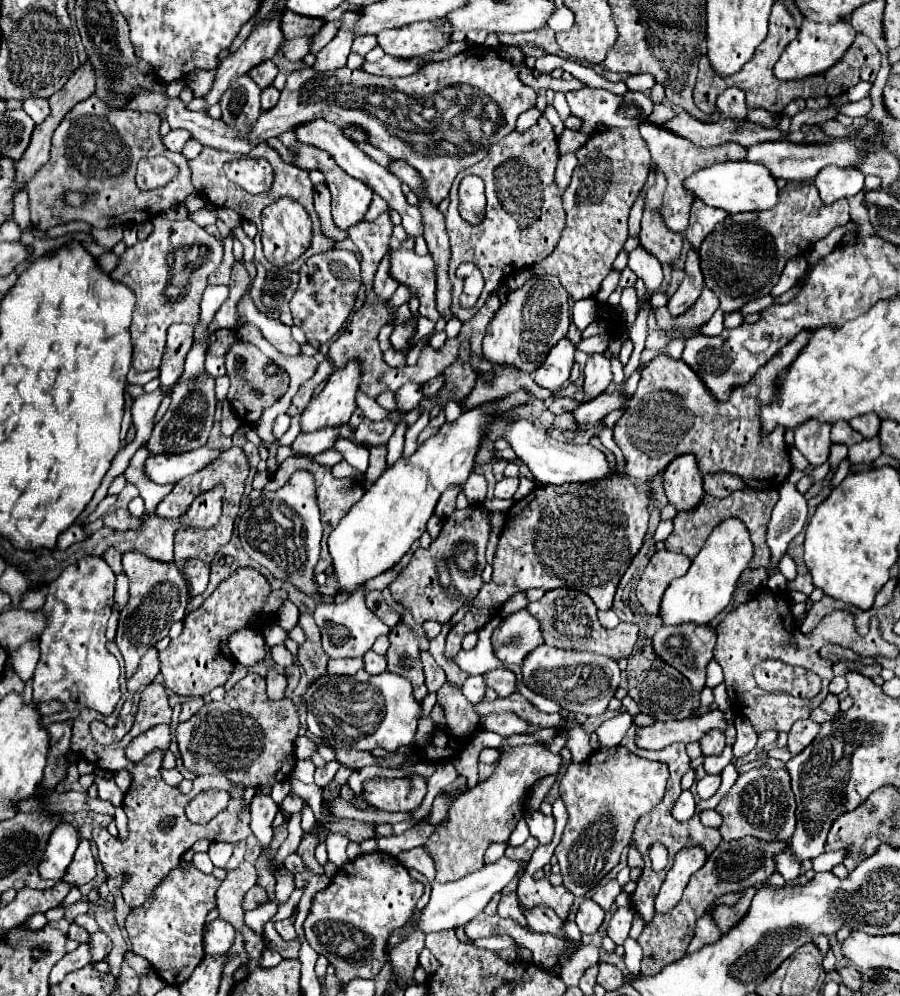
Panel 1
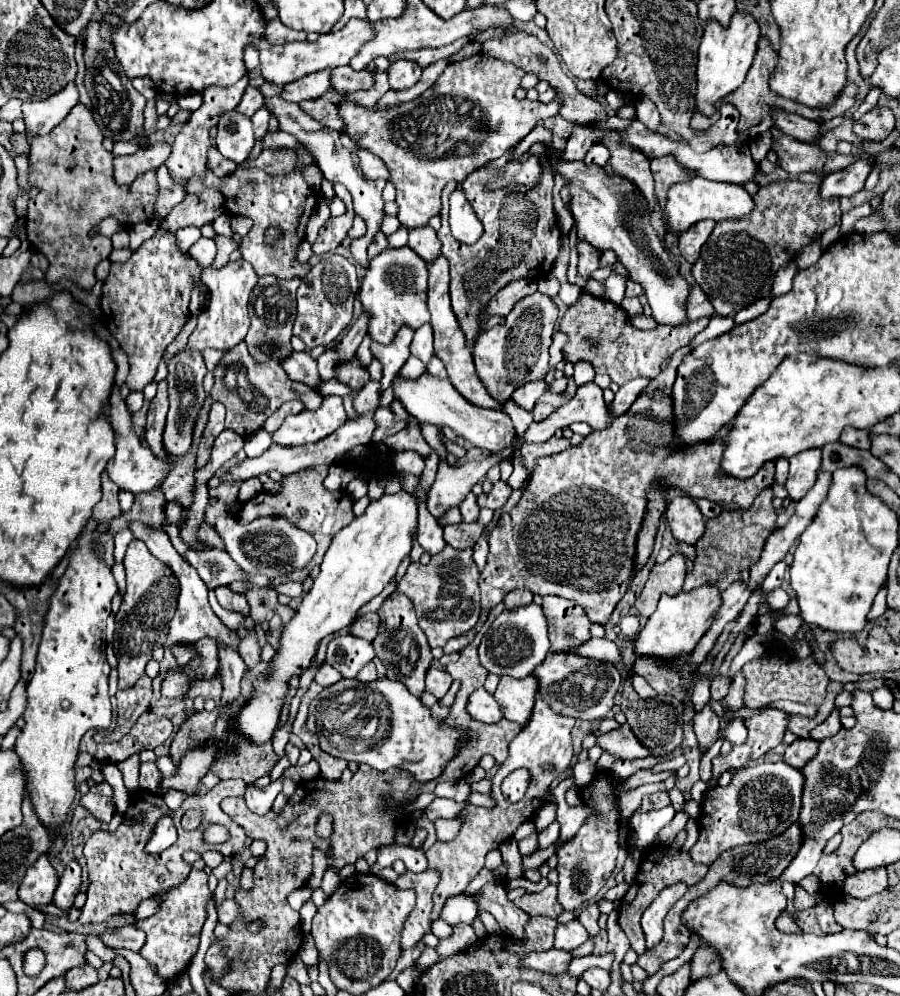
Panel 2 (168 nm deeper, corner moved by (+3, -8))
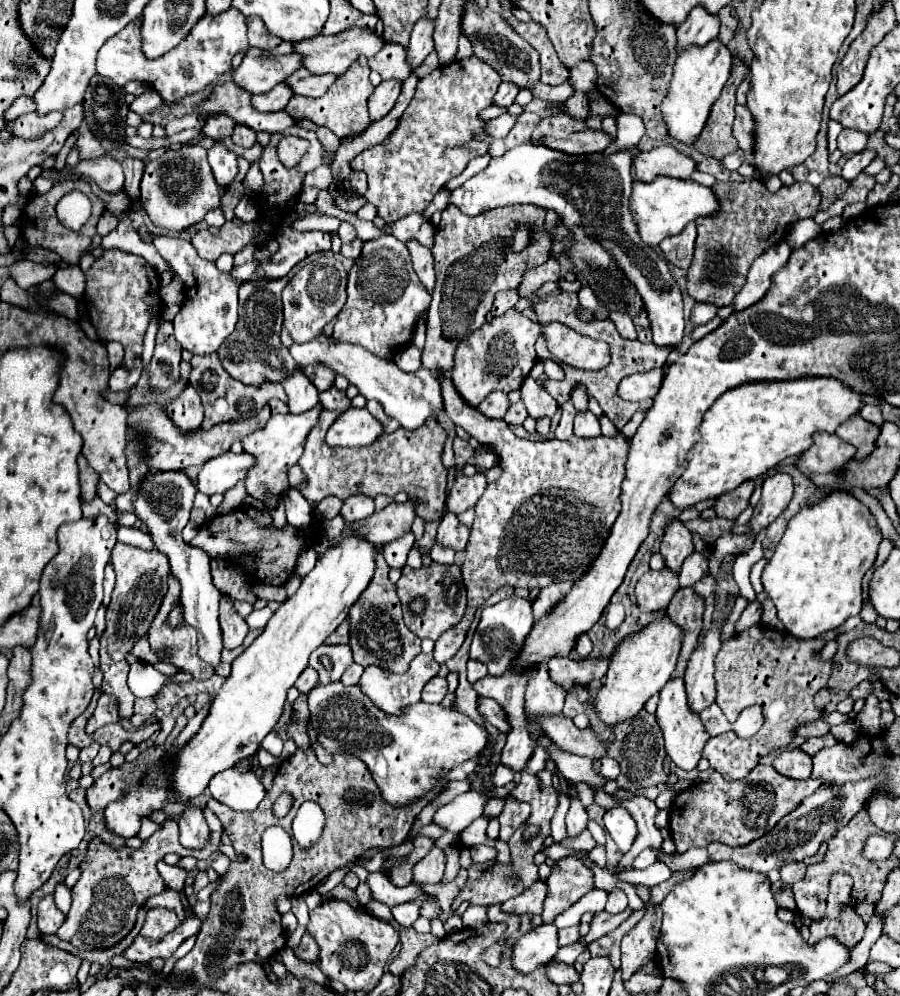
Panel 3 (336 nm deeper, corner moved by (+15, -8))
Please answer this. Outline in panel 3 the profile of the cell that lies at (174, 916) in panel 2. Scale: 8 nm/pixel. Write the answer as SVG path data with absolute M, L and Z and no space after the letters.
M150 909L146 913L146 921L142 925L140 935L148 937L152 941L162 941L162 937L166 937L178 925L180 925L180 921L172 909Z

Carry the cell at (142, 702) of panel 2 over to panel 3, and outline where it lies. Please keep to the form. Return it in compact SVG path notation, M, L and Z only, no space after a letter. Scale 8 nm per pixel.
M102 693L102 697L98 699L98 707L96 707L94 715L86 723L86 731L94 733L96 729L100 729L100 727L104 727L108 723L116 723L116 721L120 721L118 701L116 701L116 697Z

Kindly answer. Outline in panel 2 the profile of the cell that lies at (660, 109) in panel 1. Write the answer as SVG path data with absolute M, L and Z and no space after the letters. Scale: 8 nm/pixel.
M617 115L608 117L608 119L602 119L600 123L590 123L590 125L574 125L572 133L570 133L570 139L566 143L566 149L564 149L564 159L566 161L576 161L576 159L584 159L588 149L596 143L600 143L600 139L604 137L606 131L610 129L622 130L629 127L636 119L622 119Z

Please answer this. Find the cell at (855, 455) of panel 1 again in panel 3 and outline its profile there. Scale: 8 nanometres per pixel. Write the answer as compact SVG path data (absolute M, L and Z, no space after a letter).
M830 491L820 501L802 507L788 523L782 541L776 547L774 557L768 561L762 573L762 585L768 597L778 609L778 619L786 631L800 637L812 639L824 631L832 631L842 625L848 617L858 615L862 609L862 579L876 561L876 551L882 541L876 517L856 497L844 491Z

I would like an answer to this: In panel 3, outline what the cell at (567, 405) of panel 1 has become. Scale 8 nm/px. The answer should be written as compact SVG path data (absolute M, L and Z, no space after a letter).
M522 401L514 403L508 411L510 411L510 413L508 413L508 417L504 417L504 421L506 421L506 423L522 425L522 423L526 421L526 417L528 417L528 411L526 411L526 407L524 407L524 403L522 403Z

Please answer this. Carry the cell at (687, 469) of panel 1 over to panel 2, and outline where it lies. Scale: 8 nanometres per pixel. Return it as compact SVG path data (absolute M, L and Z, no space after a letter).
M676 497L666 509L666 519L676 541L694 545L704 535L706 519L690 497Z

